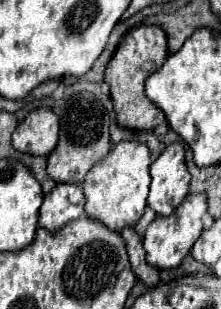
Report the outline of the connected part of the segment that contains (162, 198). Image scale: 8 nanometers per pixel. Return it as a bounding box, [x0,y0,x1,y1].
[148,143,190,215]

